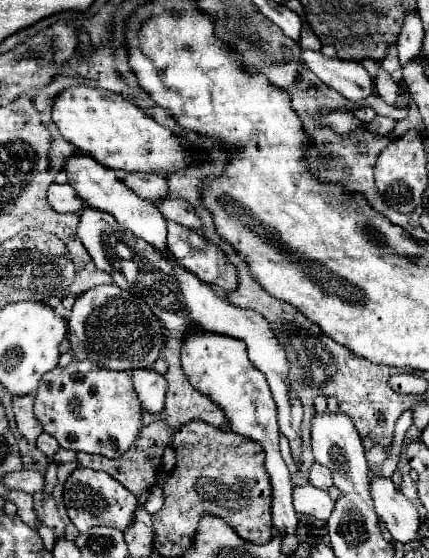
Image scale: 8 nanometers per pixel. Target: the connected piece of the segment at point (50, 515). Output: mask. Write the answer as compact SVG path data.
M38 491L32 497L34 497L34 511L36 511L38 519L44 525L50 525L52 531L56 533L56 537L64 535L64 523L58 517L58 509L56 509L56 503L54 503L52 495L44 495L42 491Z

